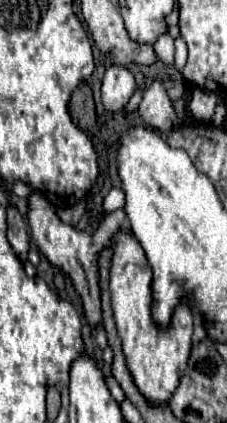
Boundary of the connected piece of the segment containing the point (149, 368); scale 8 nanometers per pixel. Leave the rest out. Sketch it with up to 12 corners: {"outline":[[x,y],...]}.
{"outline":[[118,232],[110,294],[122,352],[148,404],[168,404],[192,346],[188,304],[160,330],[152,268]]}

